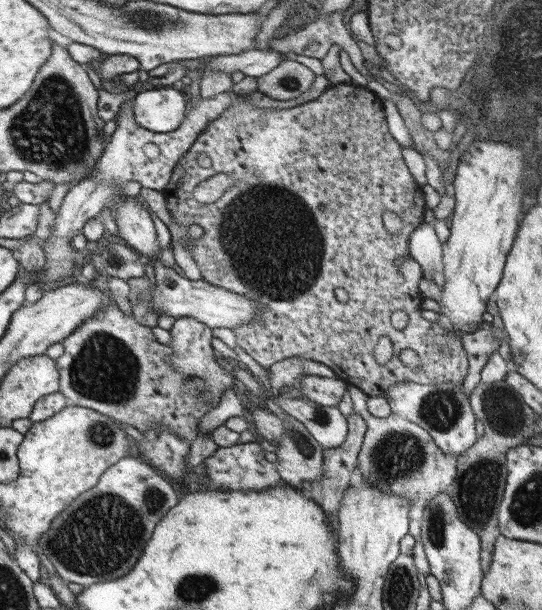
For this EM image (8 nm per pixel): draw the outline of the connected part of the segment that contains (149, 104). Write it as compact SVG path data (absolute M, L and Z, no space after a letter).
M171 87L143 88L133 104L136 123L156 133L176 131L190 105L189 96Z

